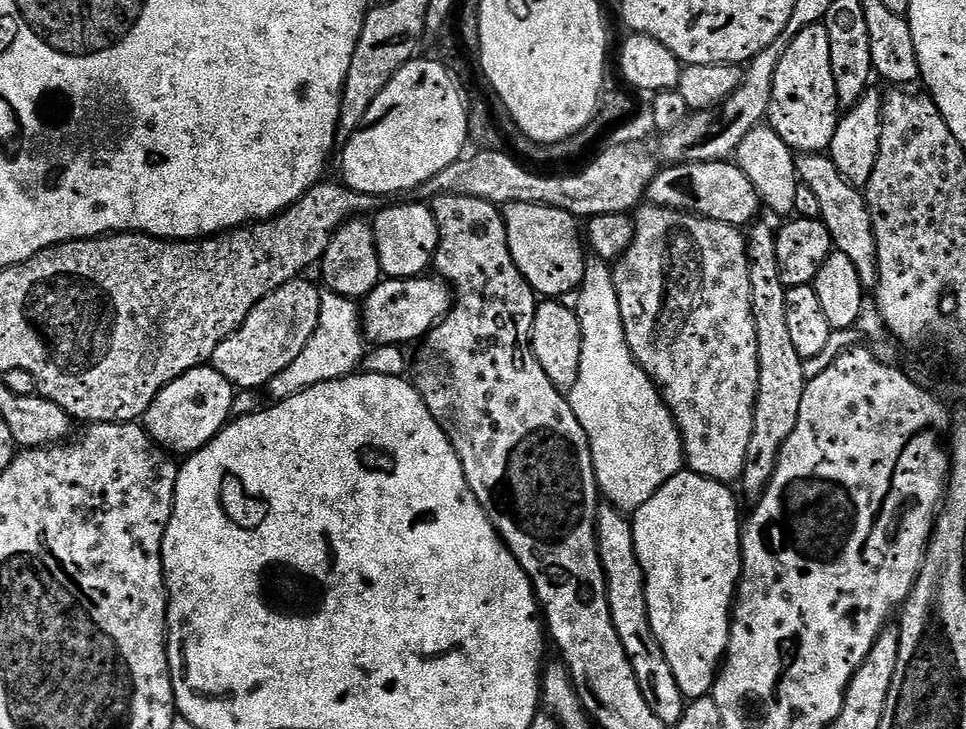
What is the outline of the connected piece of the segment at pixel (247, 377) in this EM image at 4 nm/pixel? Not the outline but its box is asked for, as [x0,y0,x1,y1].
[210,278,321,389]

